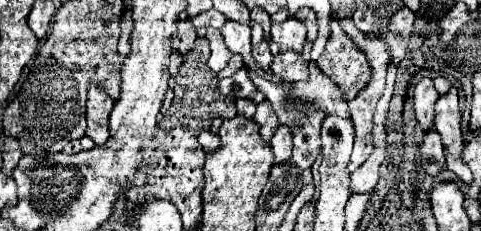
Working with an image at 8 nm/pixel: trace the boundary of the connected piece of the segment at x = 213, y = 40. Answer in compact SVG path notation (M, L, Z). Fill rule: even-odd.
M208 29L206 39L208 39L208 43L210 43L210 59L208 59L208 65L210 65L214 71L224 69L226 63L230 61L230 57L232 57L232 53L226 49L224 39L220 37L220 31L218 31L218 29Z

